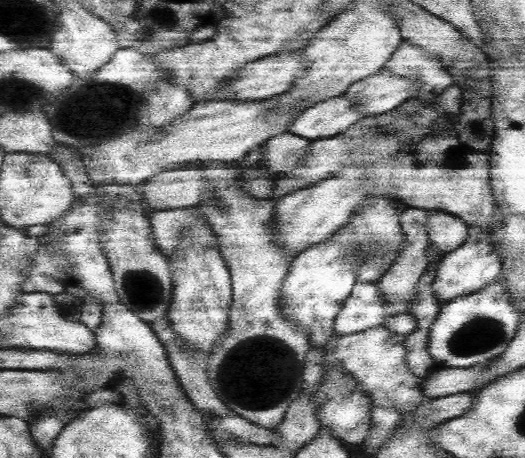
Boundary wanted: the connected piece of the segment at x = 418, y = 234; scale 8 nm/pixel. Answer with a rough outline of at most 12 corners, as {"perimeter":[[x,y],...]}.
{"perimeter":[[407,209],[407,247],[379,278],[386,310],[409,306],[431,261],[427,211]]}

